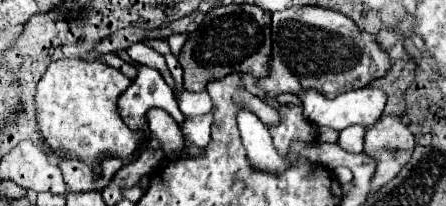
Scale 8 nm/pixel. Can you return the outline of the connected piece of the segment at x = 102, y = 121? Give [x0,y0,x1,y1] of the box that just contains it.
[35,58,145,180]

